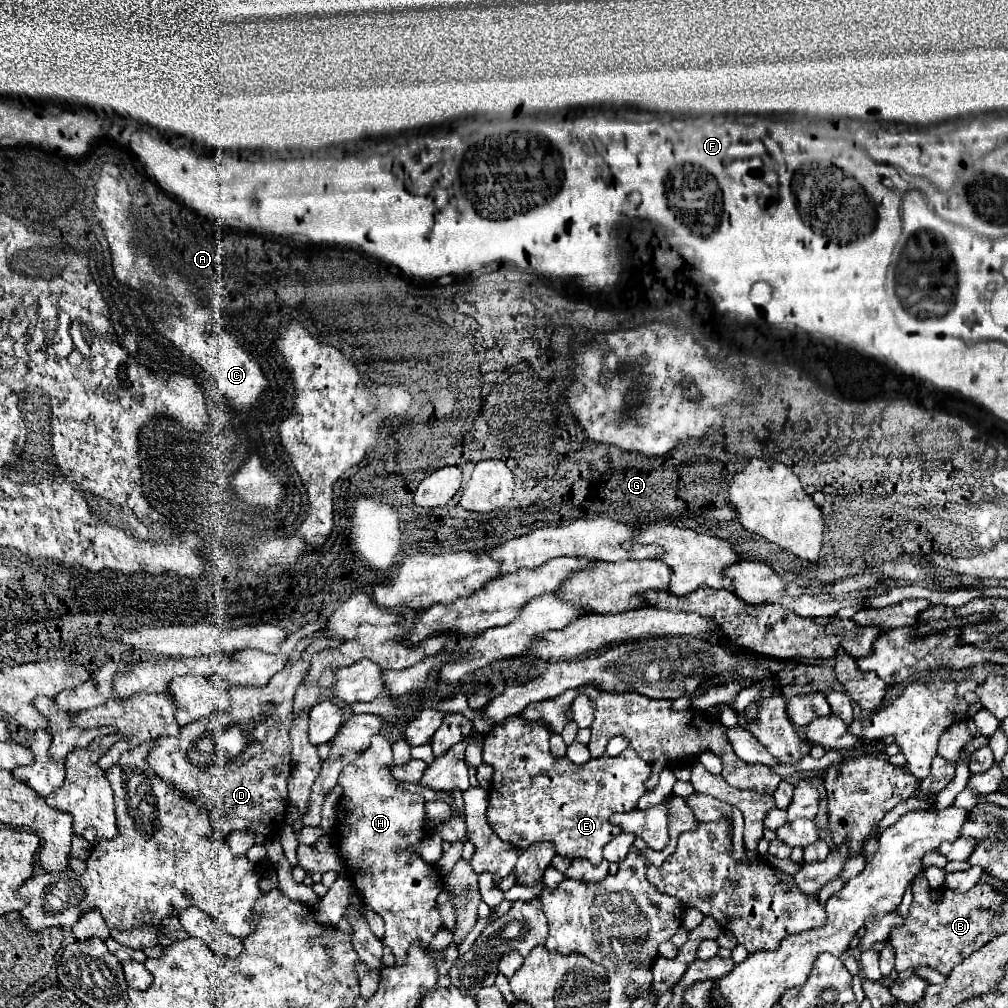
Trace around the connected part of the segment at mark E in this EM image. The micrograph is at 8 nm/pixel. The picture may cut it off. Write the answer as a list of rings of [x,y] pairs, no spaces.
[[[510,717],[500,725],[494,725],[492,731],[486,735],[482,763],[494,769],[492,775],[492,791],[490,791],[490,805],[488,805],[488,823],[492,825],[494,833],[512,843],[518,849],[526,849],[536,841],[552,841],[556,845],[556,853],[564,857],[580,857],[588,859],[592,865],[600,865],[602,861],[602,847],[610,843],[614,837],[622,833],[618,825],[610,825],[610,817],[614,813],[628,813],[636,807],[638,799],[644,795],[644,781],[648,779],[652,767],[650,763],[642,761],[634,749],[624,749],[618,757],[600,757],[590,759],[586,765],[574,765],[568,757],[556,759],[548,749],[550,731],[540,721],[526,721],[522,717]]]

